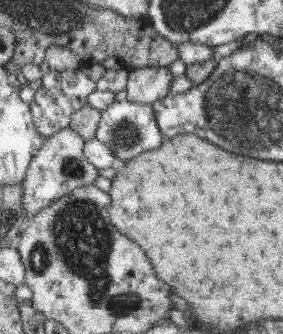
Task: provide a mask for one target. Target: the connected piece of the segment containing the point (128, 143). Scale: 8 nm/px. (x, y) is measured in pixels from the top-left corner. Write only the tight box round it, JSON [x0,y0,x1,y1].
[96,99,165,166]

